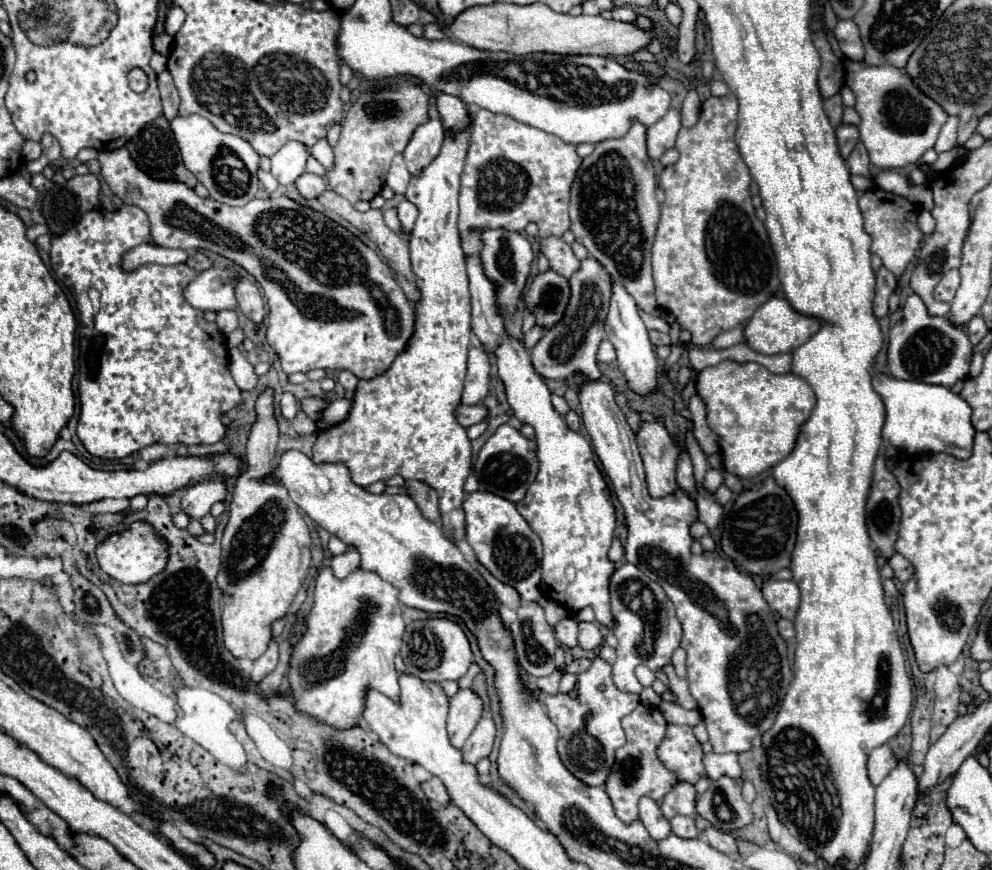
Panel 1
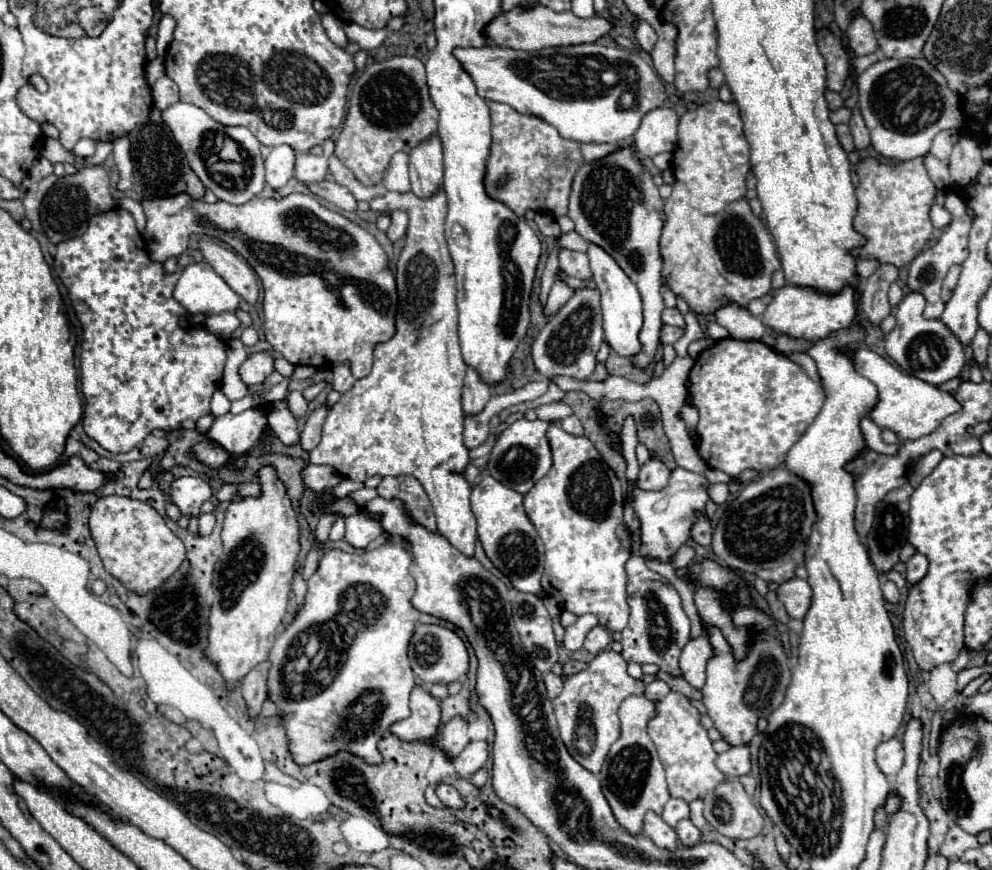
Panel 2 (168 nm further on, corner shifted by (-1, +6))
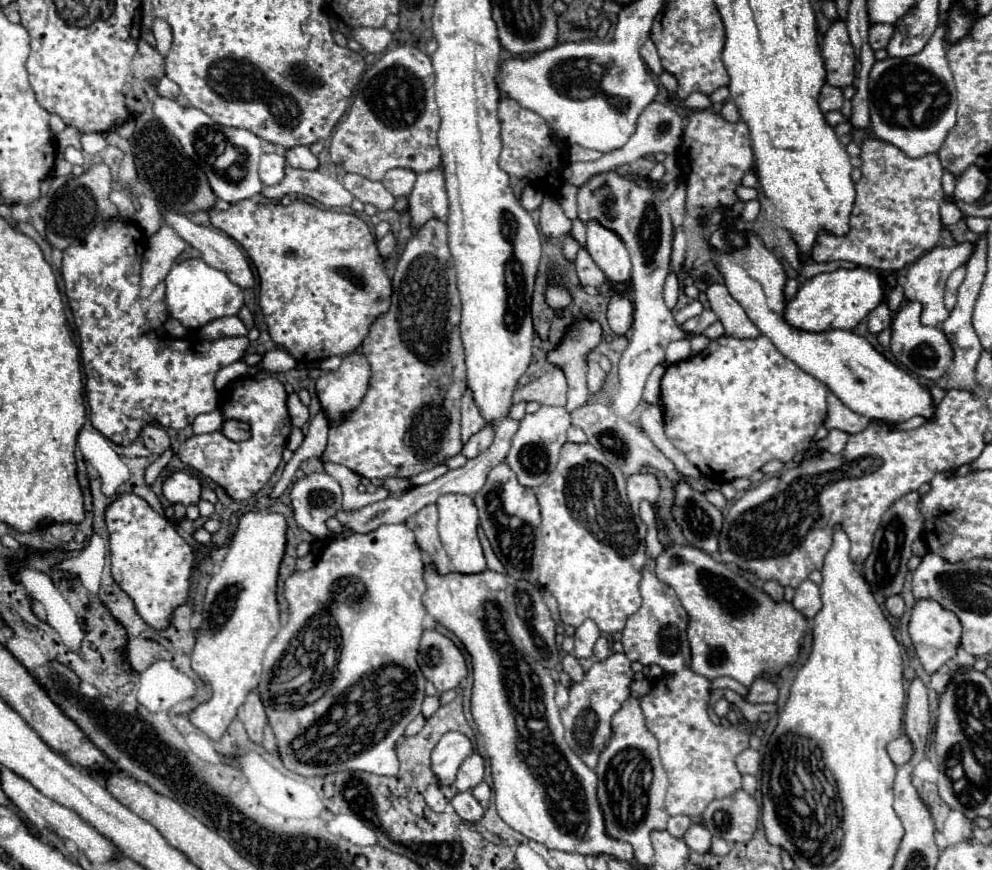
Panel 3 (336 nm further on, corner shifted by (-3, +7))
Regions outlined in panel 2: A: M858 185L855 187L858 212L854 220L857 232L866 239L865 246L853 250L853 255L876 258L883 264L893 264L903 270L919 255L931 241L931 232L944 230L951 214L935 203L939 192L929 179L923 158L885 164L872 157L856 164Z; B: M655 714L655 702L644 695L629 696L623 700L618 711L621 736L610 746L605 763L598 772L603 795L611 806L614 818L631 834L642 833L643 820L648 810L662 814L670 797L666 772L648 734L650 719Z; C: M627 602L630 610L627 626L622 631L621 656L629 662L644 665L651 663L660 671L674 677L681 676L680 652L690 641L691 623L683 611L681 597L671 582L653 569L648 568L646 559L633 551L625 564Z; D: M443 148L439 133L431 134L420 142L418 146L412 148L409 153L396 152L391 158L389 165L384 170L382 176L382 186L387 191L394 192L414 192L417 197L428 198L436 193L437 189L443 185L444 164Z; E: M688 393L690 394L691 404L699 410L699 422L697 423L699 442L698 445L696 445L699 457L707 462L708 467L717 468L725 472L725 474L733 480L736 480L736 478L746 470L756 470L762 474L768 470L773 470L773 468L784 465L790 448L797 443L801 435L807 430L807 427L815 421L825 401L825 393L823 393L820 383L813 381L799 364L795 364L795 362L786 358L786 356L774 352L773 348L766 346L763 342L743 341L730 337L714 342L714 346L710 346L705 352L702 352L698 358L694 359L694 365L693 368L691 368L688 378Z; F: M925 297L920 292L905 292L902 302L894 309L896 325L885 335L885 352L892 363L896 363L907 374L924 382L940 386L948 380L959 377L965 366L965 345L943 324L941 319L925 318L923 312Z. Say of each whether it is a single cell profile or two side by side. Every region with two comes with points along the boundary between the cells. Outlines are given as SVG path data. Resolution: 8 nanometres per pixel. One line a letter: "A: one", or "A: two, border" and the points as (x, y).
A: two, border (934, 202), (929, 208), (928, 216), (935, 231)
B: one
C: one
D: two, border (408, 153), (407, 173), (411, 190)
E: one
F: one

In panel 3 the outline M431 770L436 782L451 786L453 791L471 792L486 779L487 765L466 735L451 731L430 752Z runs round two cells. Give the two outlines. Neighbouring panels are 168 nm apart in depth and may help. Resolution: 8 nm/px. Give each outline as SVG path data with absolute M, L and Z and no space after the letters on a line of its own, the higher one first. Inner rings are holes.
M457 731L442 735L441 741L430 752L431 770L436 782L453 787L459 766L474 751L475 747L466 735Z
M471 752L470 755L459 766L457 778L452 787L453 791L471 792L474 787L486 779L488 767L484 764L484 757L478 752Z

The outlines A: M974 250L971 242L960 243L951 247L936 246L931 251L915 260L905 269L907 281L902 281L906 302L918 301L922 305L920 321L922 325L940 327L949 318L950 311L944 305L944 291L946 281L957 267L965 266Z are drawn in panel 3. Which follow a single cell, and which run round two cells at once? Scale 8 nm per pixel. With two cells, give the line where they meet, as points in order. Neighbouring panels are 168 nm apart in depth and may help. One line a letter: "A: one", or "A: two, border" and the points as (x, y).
A: one

